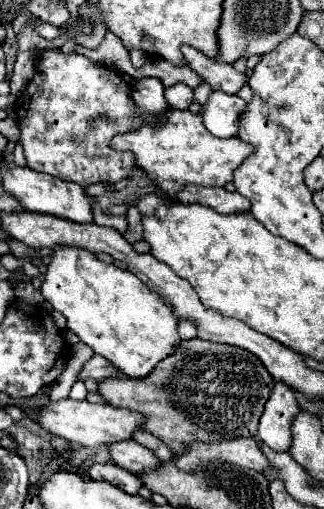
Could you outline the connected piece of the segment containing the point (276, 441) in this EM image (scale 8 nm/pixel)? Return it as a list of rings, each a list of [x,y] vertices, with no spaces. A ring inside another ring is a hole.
[[[276,382],[258,424],[258,438],[274,452],[288,452],[292,444],[290,426],[300,412],[292,388]]]

